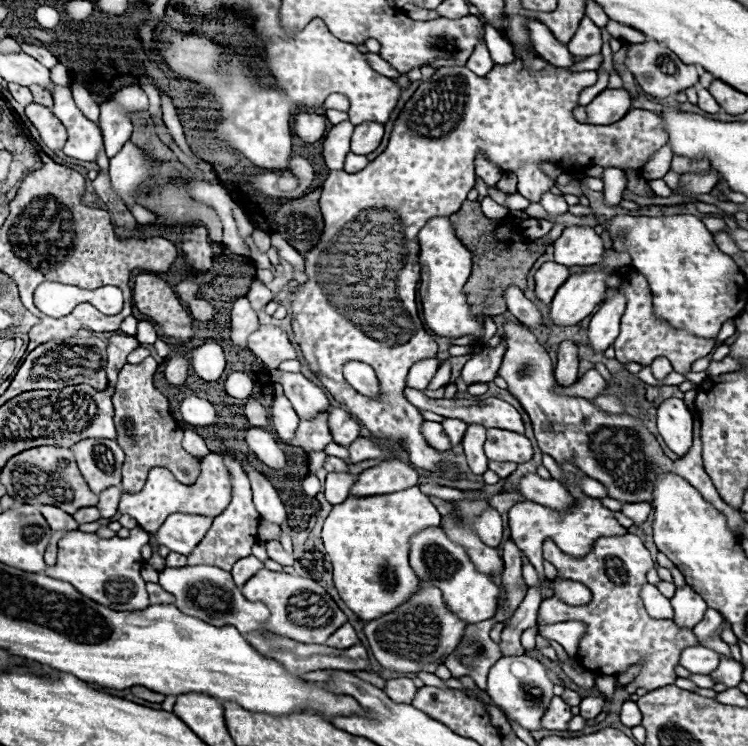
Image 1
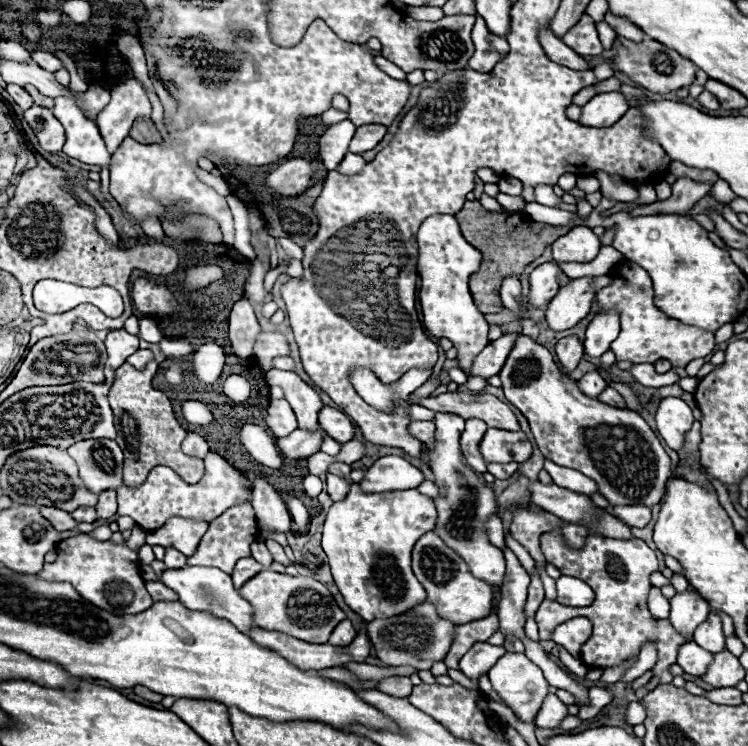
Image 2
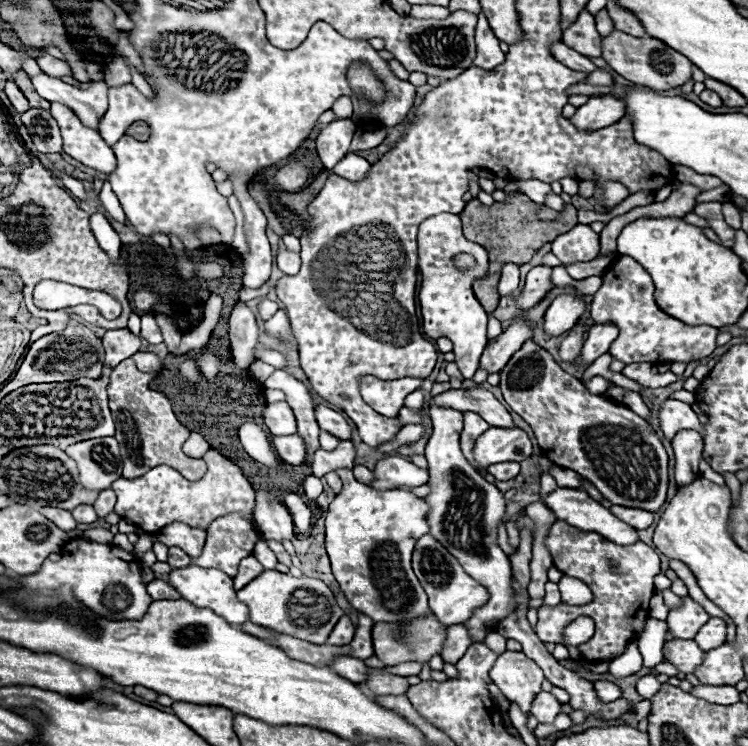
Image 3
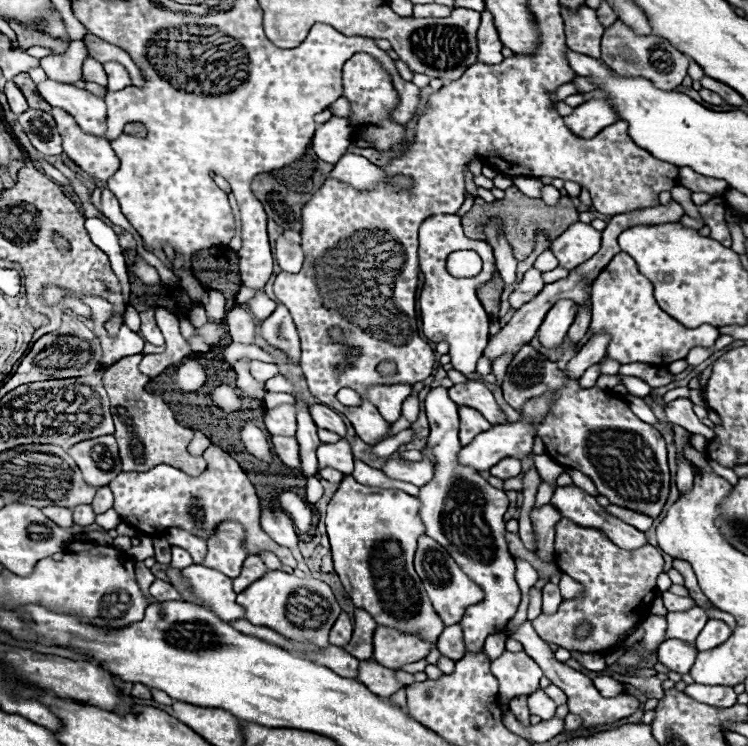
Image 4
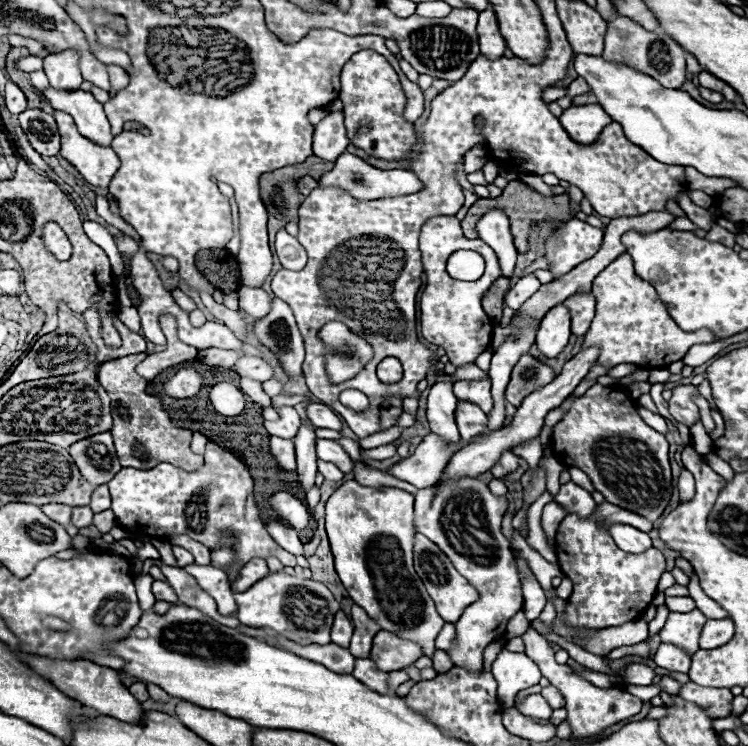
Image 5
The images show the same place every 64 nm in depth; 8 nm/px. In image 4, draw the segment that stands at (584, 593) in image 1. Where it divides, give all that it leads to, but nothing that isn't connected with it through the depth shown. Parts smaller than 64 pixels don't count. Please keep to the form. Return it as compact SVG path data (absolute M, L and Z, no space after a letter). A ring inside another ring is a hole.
M562 573L560 579L560 594L564 600L570 600L570 598L576 598L580 592L580 586L578 582L574 582L574 579L567 574Z

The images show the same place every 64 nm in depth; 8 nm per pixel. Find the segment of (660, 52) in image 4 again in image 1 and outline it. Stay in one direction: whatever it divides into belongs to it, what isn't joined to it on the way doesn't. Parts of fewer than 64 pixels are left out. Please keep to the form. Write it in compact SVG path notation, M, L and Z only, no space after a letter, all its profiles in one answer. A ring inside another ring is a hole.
M646 40L646 42L638 44L638 46L634 46L634 44L626 44L626 46L628 46L628 52L626 52L624 64L632 72L636 82L644 88L646 94L650 94L654 98L666 98L670 94L676 94L676 92L686 90L690 86L696 86L696 82L698 82L696 66L684 64L672 50L668 50L660 42Z

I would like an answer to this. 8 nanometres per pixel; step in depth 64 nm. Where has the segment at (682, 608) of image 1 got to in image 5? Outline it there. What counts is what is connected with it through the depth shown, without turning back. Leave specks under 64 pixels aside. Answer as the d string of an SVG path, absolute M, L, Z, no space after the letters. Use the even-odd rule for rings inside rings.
M692 610L686 614L670 612L664 628L660 630L660 638L662 638L662 642L674 644L674 646L686 650L686 654L694 654L700 650L698 640L700 640L704 622L706 622L706 618L702 616L700 610Z

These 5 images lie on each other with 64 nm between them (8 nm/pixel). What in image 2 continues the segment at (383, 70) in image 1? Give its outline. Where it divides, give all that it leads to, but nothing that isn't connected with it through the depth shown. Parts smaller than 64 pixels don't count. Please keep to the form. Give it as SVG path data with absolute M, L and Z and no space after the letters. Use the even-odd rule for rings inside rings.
M376 56L376 64L386 72L386 74L390 74L392 78L398 78L398 80L406 80L406 72L402 72L394 62L390 62L390 60L386 60L384 56Z

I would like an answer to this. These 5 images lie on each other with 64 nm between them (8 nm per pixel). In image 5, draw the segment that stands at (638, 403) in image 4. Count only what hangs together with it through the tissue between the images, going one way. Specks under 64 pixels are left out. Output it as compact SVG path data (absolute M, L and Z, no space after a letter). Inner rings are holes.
M638 406L638 412L640 412L640 416L646 420L648 426L652 426L654 430L658 430L660 434L668 434L666 420L664 420L660 414L652 414L650 410L646 410L646 408L642 408L642 406Z

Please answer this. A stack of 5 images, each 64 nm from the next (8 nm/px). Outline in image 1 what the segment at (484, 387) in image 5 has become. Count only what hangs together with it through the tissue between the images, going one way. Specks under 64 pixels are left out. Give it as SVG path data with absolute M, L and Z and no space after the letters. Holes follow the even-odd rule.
M404 390L410 404L420 410L432 410L446 418L458 418L466 424L482 424L486 428L504 428L524 434L524 424L514 406L500 398L428 398L418 390Z

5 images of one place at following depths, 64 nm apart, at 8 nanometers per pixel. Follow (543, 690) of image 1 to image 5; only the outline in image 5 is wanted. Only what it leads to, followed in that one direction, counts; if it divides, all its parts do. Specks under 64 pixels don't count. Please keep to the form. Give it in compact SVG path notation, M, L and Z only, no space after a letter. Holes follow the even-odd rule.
M502 650L492 662L492 674L498 682L498 698L502 700L504 708L510 708L516 694L538 684L542 676L538 666L534 666L526 654L508 650Z

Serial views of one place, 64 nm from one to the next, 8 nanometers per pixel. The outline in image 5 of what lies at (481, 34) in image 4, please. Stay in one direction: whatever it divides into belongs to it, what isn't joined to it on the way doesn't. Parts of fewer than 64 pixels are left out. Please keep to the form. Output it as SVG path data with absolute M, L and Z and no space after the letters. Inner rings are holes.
M486 8L478 16L478 36L480 36L480 54L488 58L500 58L508 48L492 8Z

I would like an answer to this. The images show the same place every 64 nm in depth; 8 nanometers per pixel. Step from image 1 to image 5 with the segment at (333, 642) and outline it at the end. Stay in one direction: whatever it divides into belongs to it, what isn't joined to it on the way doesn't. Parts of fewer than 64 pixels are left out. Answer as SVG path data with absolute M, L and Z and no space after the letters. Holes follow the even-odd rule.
M338 610L338 614L334 616L334 626L332 626L332 642L342 648L348 648L352 630L354 630L352 622L346 618L346 614L342 610Z

